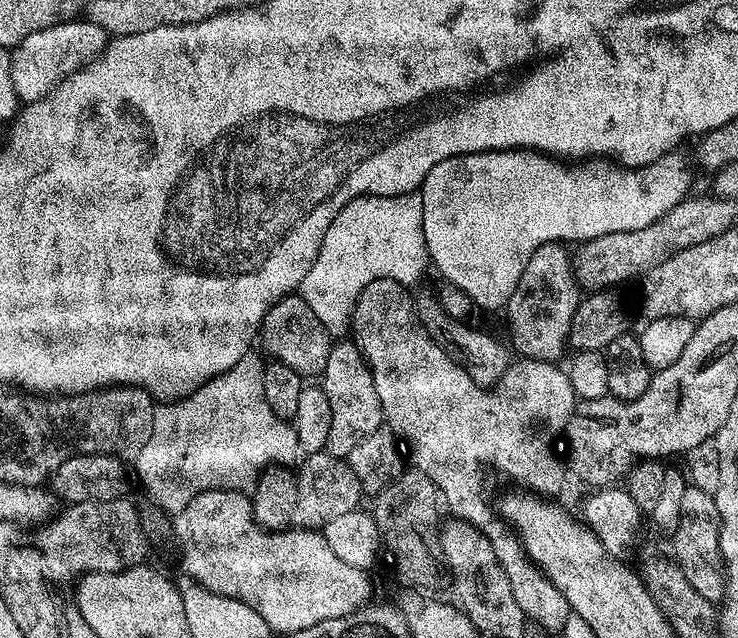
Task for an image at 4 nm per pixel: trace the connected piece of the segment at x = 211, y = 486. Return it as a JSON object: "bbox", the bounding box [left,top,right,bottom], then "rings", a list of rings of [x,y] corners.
{"bbox":[134,351,301,514],"rings":[[[255,351],[247,352],[230,370],[218,374],[198,391],[191,392],[182,400],[157,403],[154,410],[154,430],[146,446],[134,459],[134,476],[140,479],[144,492],[151,503],[162,511],[175,514],[186,510],[198,494],[210,490],[230,490],[251,493],[256,479],[269,466],[288,466],[301,455],[295,427],[289,421],[278,418],[266,402],[264,389],[263,359],[256,360]]]}

